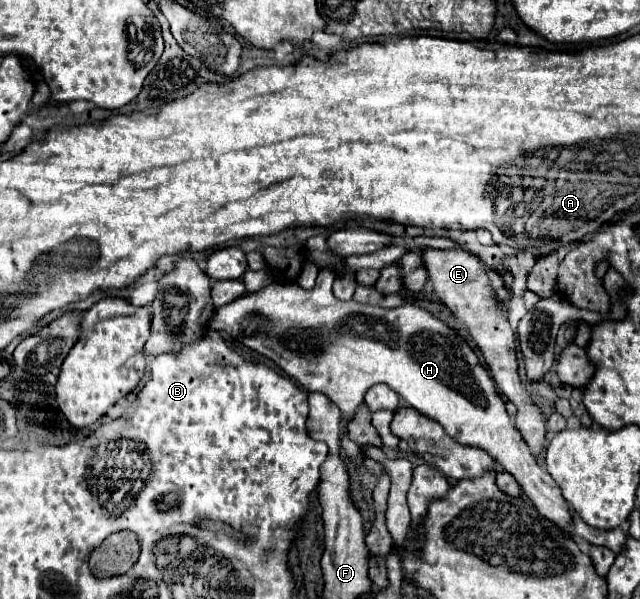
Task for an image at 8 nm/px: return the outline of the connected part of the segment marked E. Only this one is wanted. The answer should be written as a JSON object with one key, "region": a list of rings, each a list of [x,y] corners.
{"region":[[[421,249],[423,265],[427,269],[429,281],[433,283],[433,289],[441,303],[445,303],[459,321],[465,323],[469,329],[475,345],[481,349],[487,367],[503,395],[517,407],[515,415],[515,427],[521,431],[523,439],[527,441],[531,453],[539,457],[545,451],[545,417],[541,413],[541,407],[533,401],[533,397],[527,393],[521,377],[519,377],[519,365],[517,365],[517,351],[515,351],[515,337],[513,329],[507,319],[507,311],[497,303],[495,291],[491,287],[491,281],[481,267],[479,259],[465,251],[465,249]]]}

